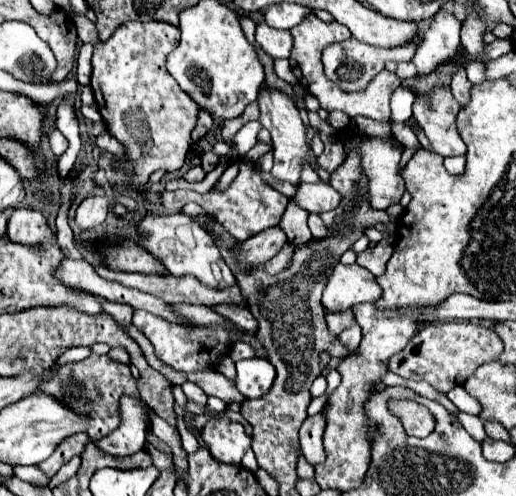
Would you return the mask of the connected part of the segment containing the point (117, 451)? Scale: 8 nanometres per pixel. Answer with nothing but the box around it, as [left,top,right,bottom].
[96,397,150,457]

